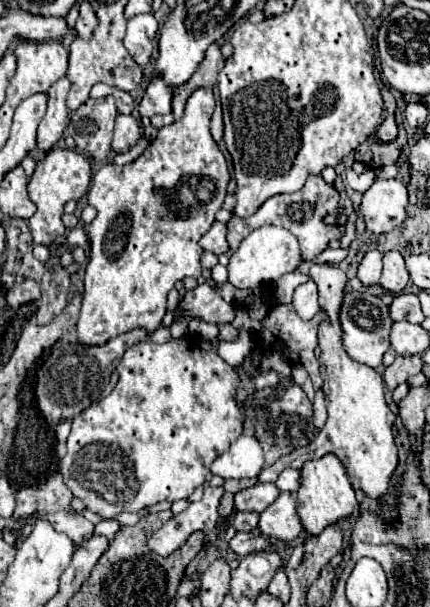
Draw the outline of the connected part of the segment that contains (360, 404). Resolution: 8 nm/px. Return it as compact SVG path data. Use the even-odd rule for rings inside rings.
M313 265L309 275L319 287L319 305L329 315L329 321L323 321L319 325L319 349L321 349L319 363L321 363L323 393L325 393L329 417L317 439L313 439L307 447L299 447L291 451L289 455L279 457L271 467L259 473L259 481L261 483L277 481L283 469L287 467L301 469L305 461L319 459L327 453L333 453L339 457L339 461L347 469L351 485L355 489L361 489L367 497L381 501L381 497L389 493L391 477L399 465L397 445L393 439L395 415L385 403L381 375L373 367L353 361L341 345L339 309L341 309L341 297L345 295L345 285L347 285L345 273L335 265Z

